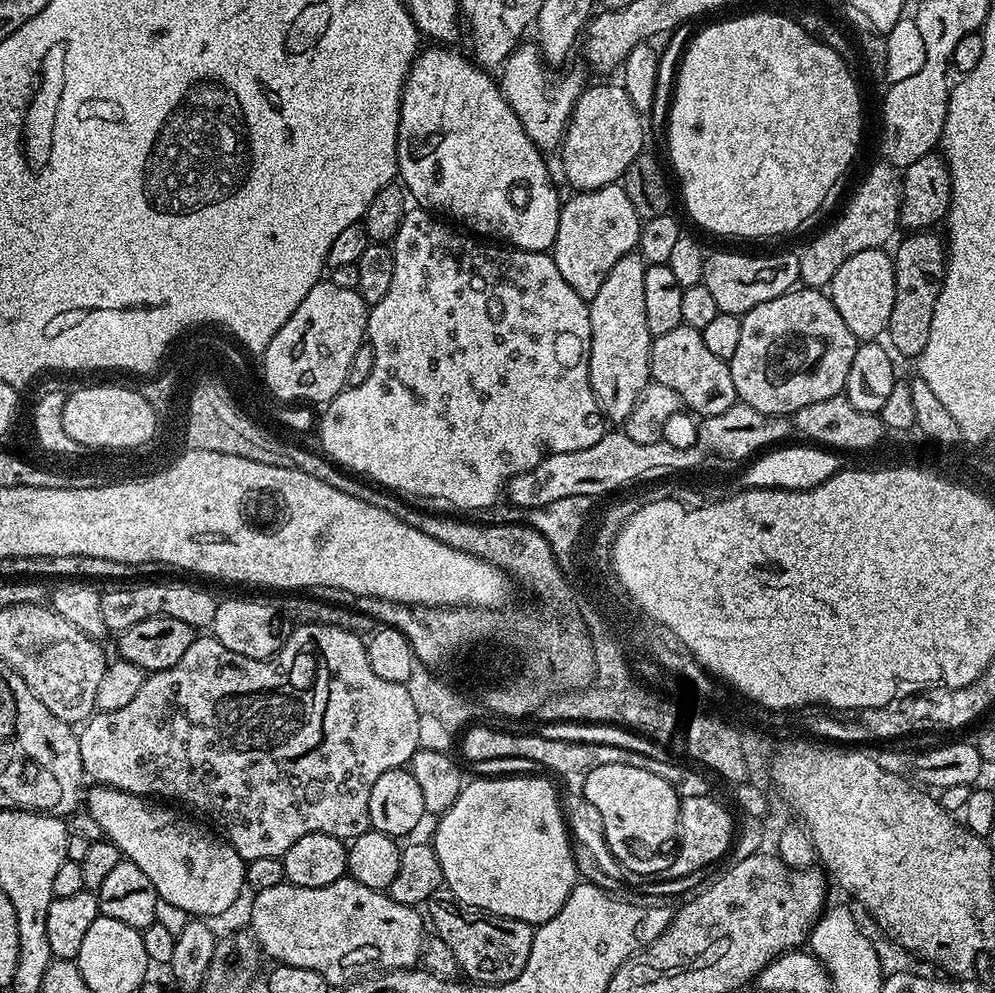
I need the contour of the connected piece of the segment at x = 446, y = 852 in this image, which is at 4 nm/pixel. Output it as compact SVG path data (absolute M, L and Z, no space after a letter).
M508 776L505 780L469 779L465 783L462 791L458 794L454 806L450 806L450 810L443 812L437 820L440 821L436 824L434 847L438 854L438 862L442 866L444 884L446 885L447 891L463 907L481 908L484 912L493 912L496 916L514 918L515 920L521 920L533 926L545 924L547 920L554 918L554 914L558 914L558 910L562 910L566 898L572 892L573 886L578 882L578 869L574 859L574 848L570 843L569 826L566 823L565 813L562 811L562 802L560 806L560 800L556 797L556 788L550 781L543 780L540 776Z

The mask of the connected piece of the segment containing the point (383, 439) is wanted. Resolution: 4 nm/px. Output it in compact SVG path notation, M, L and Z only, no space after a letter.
M419 206L409 207L405 211L402 226L398 226L398 234L390 241L394 258L394 278L390 278L390 290L386 290L386 298L382 298L382 302L371 305L368 314L366 340L374 350L374 370L370 370L370 378L366 378L362 386L345 387L333 400L327 401L323 409L324 417L321 415L318 420L319 447L323 455L339 467L349 473L359 474L393 493L408 498L425 496L428 500L445 500L456 508L475 510L490 507L499 501L514 477L538 466L538 462L542 462L545 456L553 452L569 452L594 446L594 442L604 436L606 417L590 386L588 367L592 335L589 301L574 294L566 278L558 274L558 266L552 261L551 255L548 252L527 252L521 248L497 246L473 238L463 231L451 232L447 226L443 219Z

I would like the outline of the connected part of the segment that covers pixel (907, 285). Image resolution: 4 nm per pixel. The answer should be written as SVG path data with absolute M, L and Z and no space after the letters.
M916 230L905 235L908 237L897 246L892 261L896 271L896 293L894 310L890 310L886 340L897 353L900 351L902 355L912 358L918 358L922 350L926 350L926 342L930 339L930 318L934 318L934 302L938 302L948 265L945 241L941 237L939 240L936 234L932 230Z

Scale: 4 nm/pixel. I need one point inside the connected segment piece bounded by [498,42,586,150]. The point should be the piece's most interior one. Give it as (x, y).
(544, 103)

